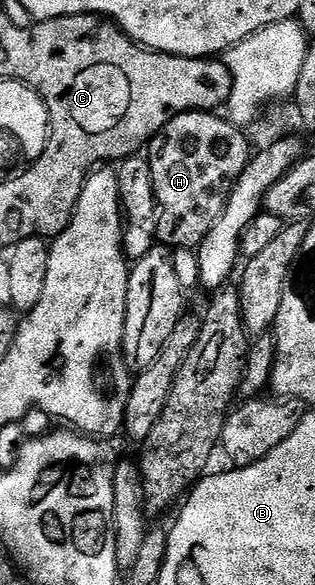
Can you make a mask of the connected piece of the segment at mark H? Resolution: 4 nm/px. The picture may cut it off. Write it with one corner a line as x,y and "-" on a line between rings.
186,111
166,125
162,148
150,159
152,185
158,198
157,242
167,249
180,247
197,248
208,237
212,225
224,213
228,197
234,191
239,177
252,158
250,143
245,139
243,128
235,127
229,118
208,111

